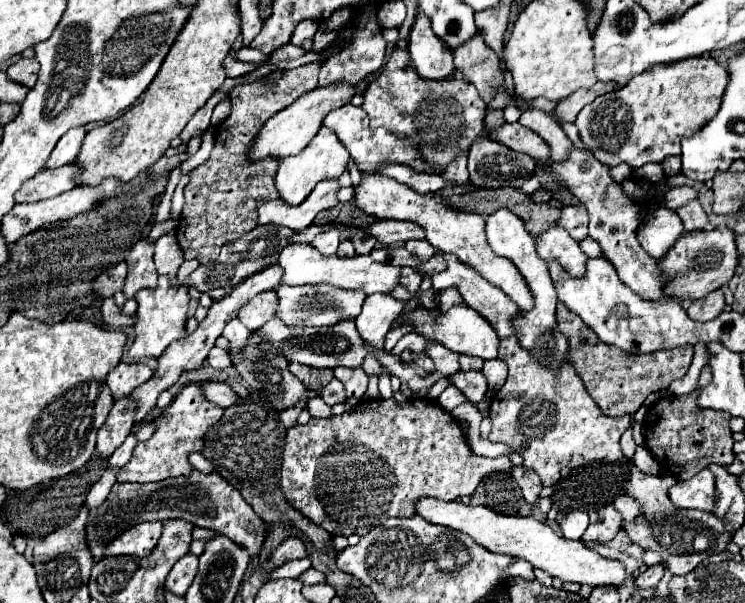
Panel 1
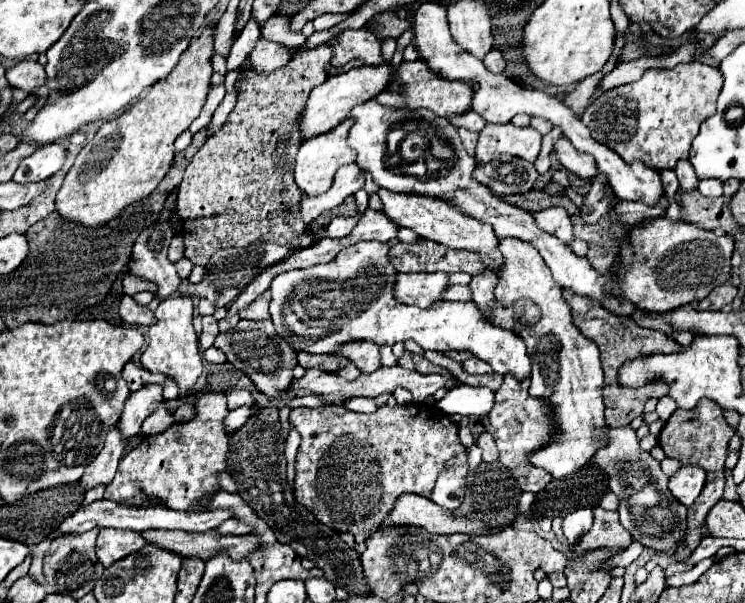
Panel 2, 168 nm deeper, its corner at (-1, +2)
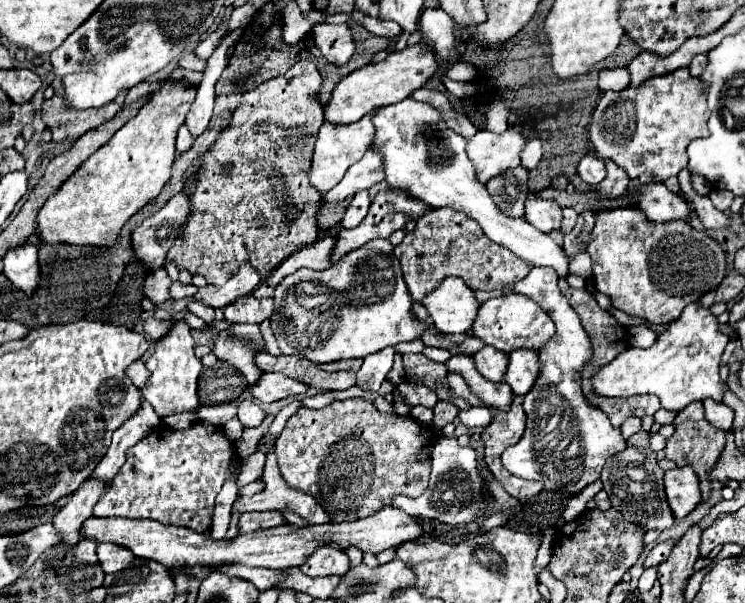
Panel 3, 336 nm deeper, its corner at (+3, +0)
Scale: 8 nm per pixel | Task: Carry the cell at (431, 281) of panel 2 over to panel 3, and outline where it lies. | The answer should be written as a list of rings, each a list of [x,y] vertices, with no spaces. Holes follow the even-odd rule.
[[[445,277],[421,305],[443,333],[467,333],[479,309],[471,289],[457,277]]]

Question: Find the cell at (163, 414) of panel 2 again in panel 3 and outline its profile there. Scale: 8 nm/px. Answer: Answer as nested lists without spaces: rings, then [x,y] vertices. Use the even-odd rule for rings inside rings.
[[[173,319],[169,333],[165,337],[161,337],[159,341],[155,341],[153,355],[145,363],[151,375],[149,375],[149,381],[141,393],[143,393],[145,401],[151,403],[151,407],[155,409],[155,413],[161,419],[167,415],[173,415],[173,413],[193,411],[199,405],[197,379],[199,379],[203,365],[193,355],[193,347],[195,347],[195,341],[193,341],[193,335],[191,335],[187,321],[185,319]]]

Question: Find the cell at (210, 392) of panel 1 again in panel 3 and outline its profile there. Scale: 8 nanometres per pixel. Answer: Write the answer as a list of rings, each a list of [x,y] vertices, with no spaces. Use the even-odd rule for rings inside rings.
[[[241,399],[235,405],[237,405],[237,417],[245,427],[257,427],[265,417],[263,409],[249,399]]]

